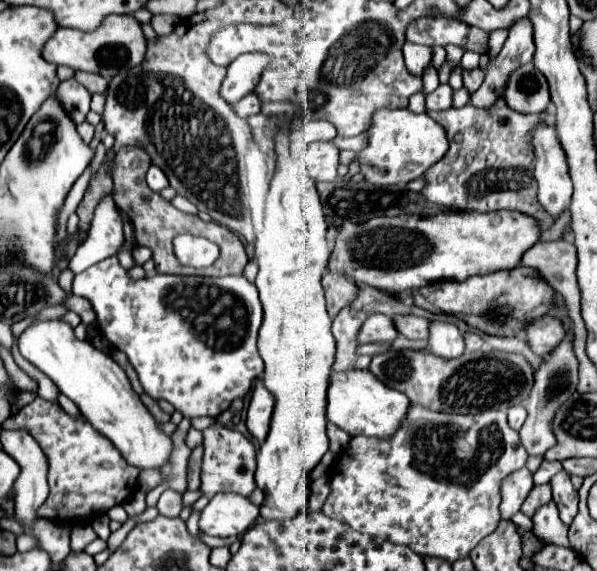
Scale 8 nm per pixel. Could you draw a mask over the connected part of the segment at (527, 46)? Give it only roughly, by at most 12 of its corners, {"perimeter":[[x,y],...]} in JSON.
{"perimeter":[[529,18],[511,26],[471,104],[489,108],[535,52]]}

